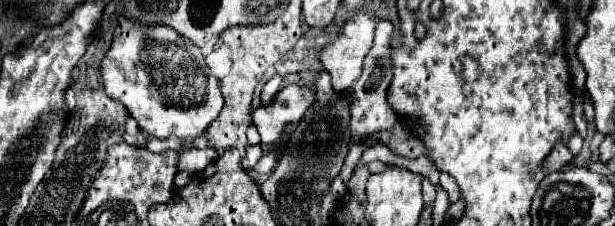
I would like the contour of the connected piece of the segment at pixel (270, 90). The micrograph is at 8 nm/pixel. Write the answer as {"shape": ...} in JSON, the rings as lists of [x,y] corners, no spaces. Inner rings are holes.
{"shape":[[[276,73],[276,75],[264,85],[264,89],[262,89],[262,93],[260,93],[260,101],[262,101],[262,103],[270,101],[270,97],[274,97],[274,95],[280,91],[280,87],[282,87],[282,77]]]}

